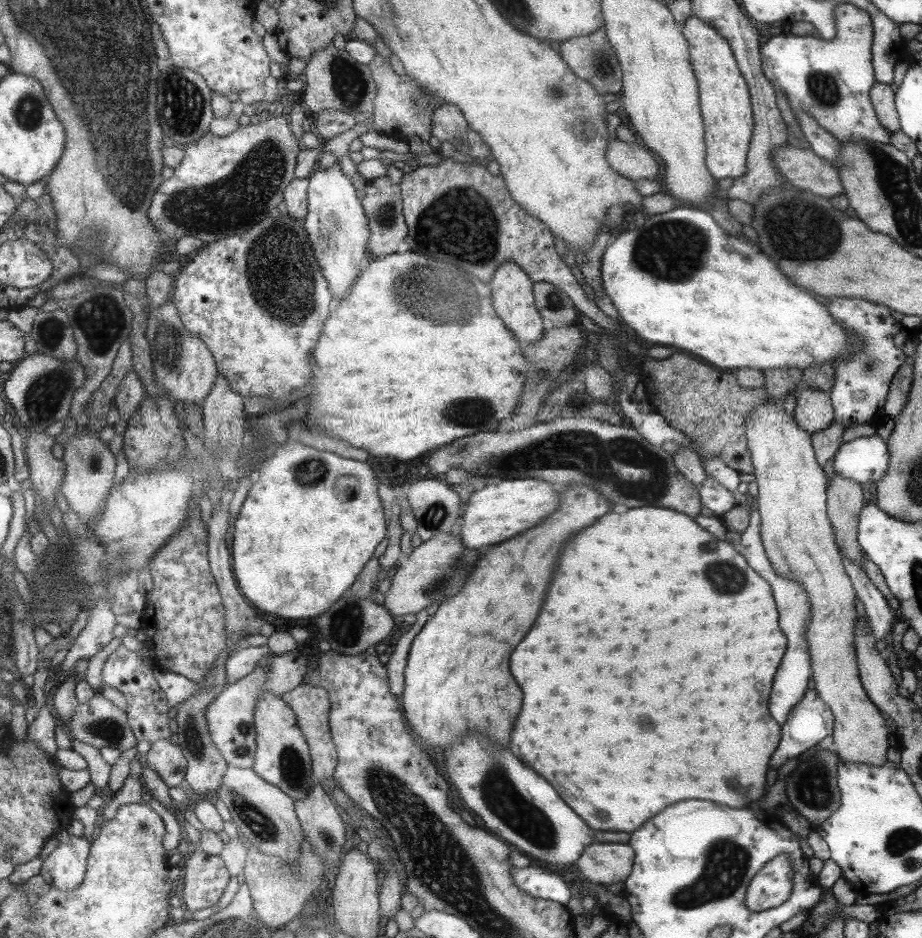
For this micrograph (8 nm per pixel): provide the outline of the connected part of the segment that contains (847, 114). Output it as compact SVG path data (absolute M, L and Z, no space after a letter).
M842 3L835 8L836 37L827 41L818 35L778 34L767 38L762 44L762 66L766 69L766 78L774 89L780 88L795 114L806 111L820 127L825 128L834 138L842 141L868 139L888 144L892 141L893 132L881 126L872 100L872 90L877 84L877 71L873 68L873 21L870 13L851 5Z

